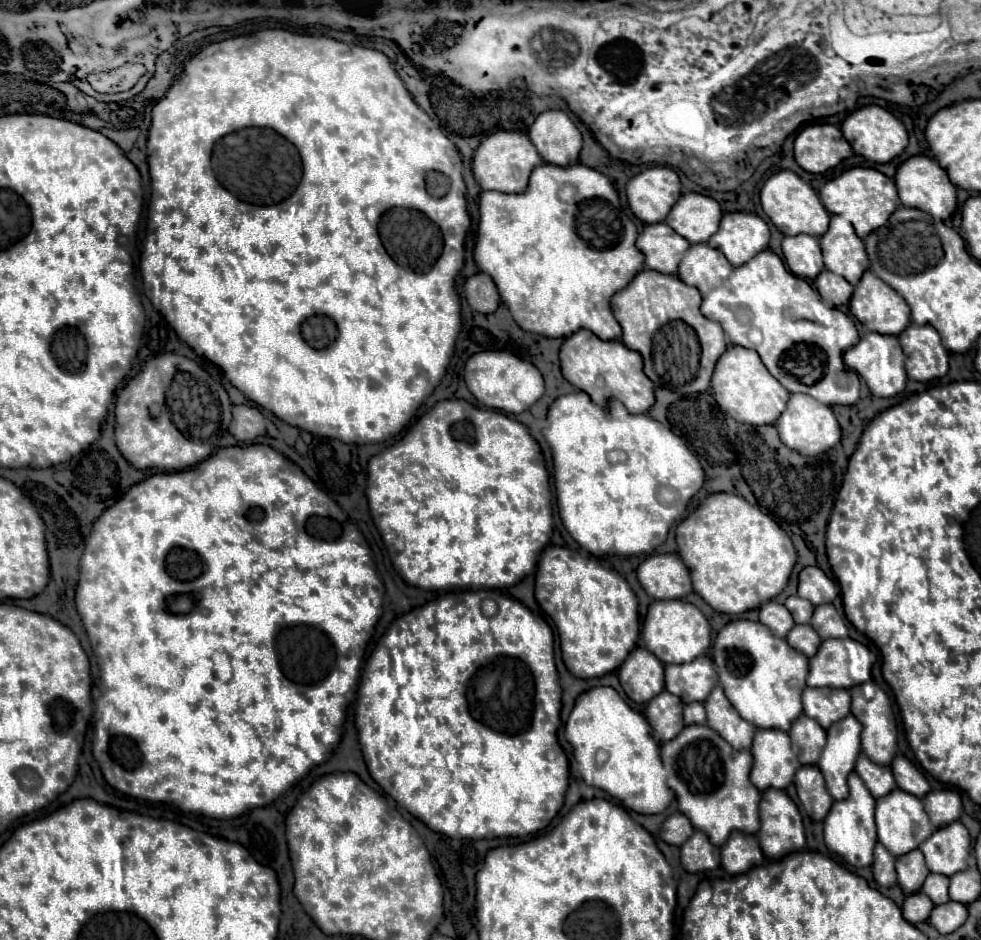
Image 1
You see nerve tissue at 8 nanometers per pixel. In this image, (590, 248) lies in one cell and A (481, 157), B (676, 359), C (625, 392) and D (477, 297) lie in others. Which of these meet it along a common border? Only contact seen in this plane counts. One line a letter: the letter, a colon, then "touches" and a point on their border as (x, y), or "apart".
A: touches (515, 192)
B: touches (612, 298)
C: touches (592, 333)
D: touches (494, 283)

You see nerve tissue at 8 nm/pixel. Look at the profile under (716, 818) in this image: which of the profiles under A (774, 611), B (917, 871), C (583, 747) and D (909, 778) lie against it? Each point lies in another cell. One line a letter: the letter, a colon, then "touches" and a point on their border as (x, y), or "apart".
A: apart
B: apart
C: touches (666, 774)
D: apart

